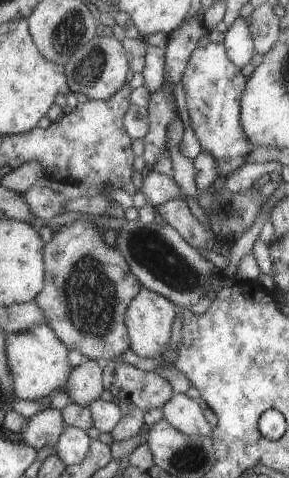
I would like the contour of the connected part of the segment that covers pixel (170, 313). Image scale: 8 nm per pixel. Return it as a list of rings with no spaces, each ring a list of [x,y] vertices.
[[[141,288],[133,296],[125,311],[125,327],[129,335],[129,350],[137,357],[162,358],[170,348],[170,336],[174,336],[174,320],[178,320],[179,306],[151,290]]]

